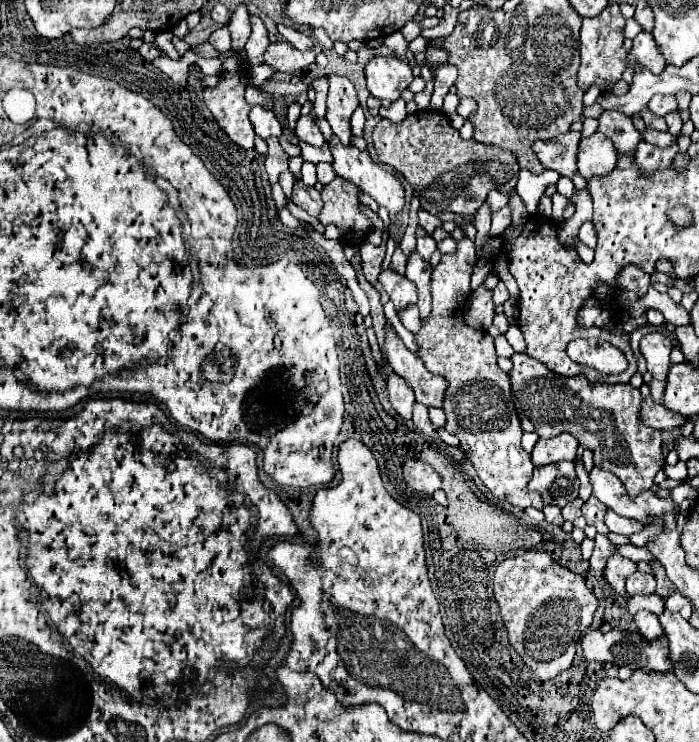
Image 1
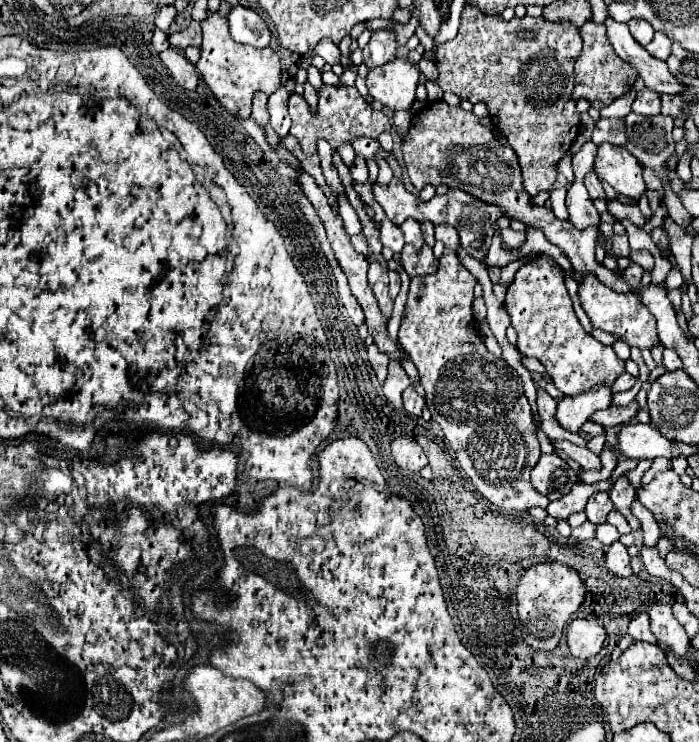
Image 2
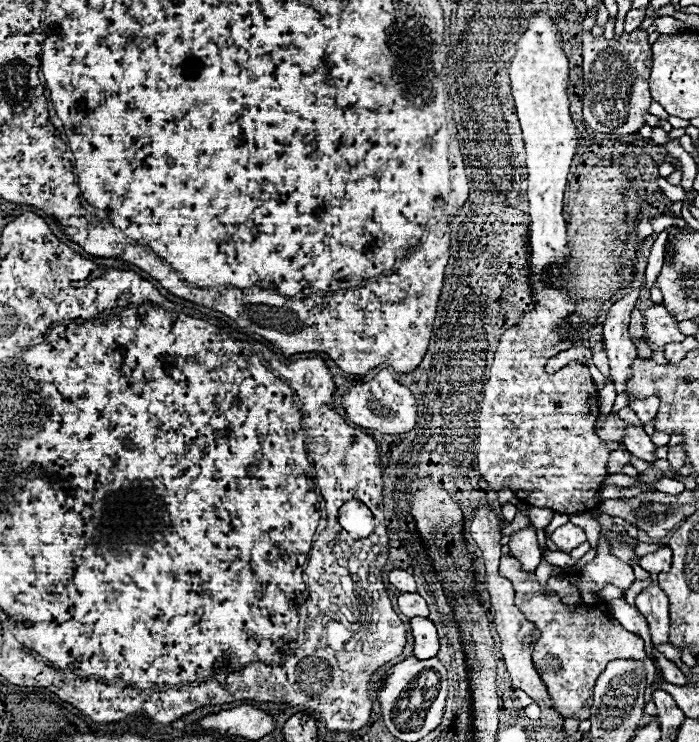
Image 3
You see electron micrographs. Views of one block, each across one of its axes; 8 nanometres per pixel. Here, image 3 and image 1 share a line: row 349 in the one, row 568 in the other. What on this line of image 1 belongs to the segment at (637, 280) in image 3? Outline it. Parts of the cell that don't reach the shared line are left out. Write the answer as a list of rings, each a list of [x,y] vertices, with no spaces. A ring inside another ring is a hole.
[[[612,554],[606,562],[606,568],[604,568],[604,578],[610,582],[610,586],[618,592],[624,592],[624,582],[626,578],[636,572],[636,564],[620,554]]]

